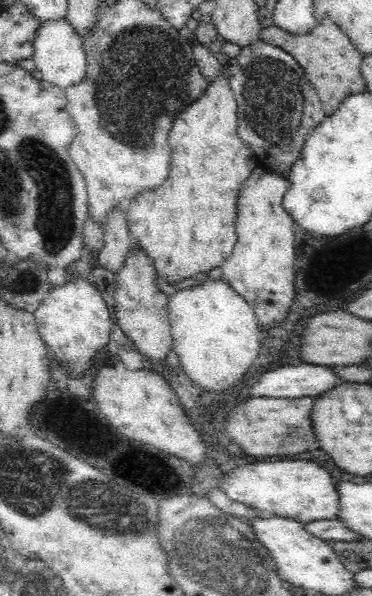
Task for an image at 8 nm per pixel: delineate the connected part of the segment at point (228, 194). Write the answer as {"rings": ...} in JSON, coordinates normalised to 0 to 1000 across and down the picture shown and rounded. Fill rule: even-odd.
{"rings":[[[610,109],[602,112],[594,111],[594,116],[594,126],[583,128],[581,134],[562,139],[562,144],[551,148],[551,154],[543,154],[540,161],[519,169],[519,174],[508,174],[492,188],[476,188],[476,191],[465,195],[470,201],[465,201],[465,208],[460,208],[452,228],[457,248],[465,248],[465,262],[460,262],[460,285],[454,285],[454,295],[449,295],[444,309],[433,309],[433,312],[422,310],[417,315],[401,315],[401,319],[379,319],[379,322],[368,322],[368,326],[352,332],[352,337],[339,341],[336,361],[349,396],[355,396],[368,404],[368,409],[411,435],[425,461],[457,477],[489,471],[497,466],[524,465],[524,460],[535,463],[535,456],[570,456],[581,451],[591,451],[599,440],[610,436],[610,430],[624,423],[637,399],[634,359],[642,320],[648,319],[653,305],[675,295],[680,284],[696,277],[685,260],[680,260],[680,253],[669,250],[669,245],[659,242],[640,227],[640,174],[632,171],[632,164],[616,146],[621,124],[616,124],[616,112]]]}

